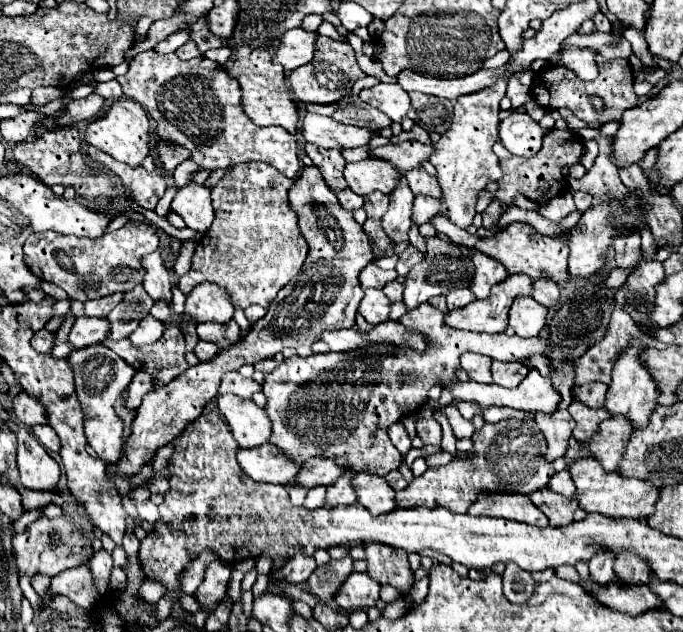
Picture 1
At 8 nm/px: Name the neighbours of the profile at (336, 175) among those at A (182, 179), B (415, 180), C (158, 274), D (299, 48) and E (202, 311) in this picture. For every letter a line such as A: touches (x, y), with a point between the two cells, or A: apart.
A: apart
B: apart
C: apart
D: apart
E: apart

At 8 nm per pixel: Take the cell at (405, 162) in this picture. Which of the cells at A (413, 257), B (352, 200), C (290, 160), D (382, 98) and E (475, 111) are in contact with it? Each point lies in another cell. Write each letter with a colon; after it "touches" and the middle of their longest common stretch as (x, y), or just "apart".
A: apart
B: apart
C: apart
D: apart
E: touches (431, 153)

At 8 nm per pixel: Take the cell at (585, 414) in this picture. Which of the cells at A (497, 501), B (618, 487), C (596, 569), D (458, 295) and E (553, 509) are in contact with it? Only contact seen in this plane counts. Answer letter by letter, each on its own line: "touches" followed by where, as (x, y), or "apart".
A: apart
B: apart
C: apart
D: apart
E: apart

